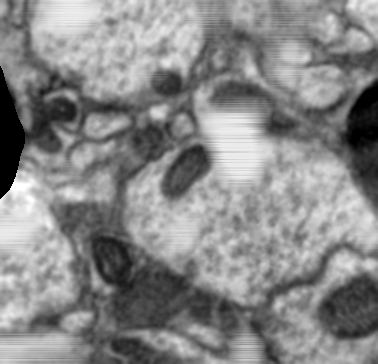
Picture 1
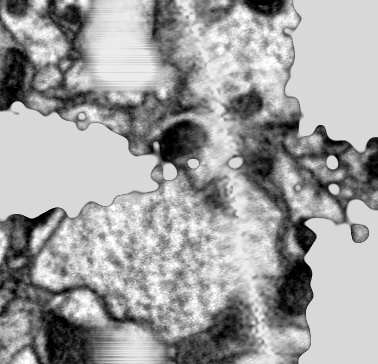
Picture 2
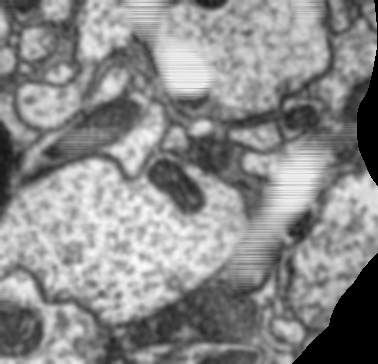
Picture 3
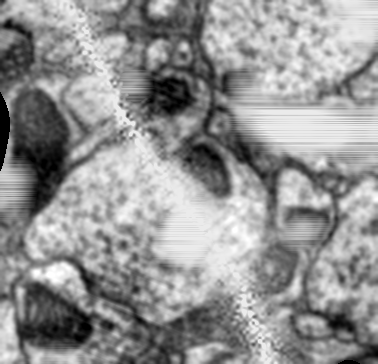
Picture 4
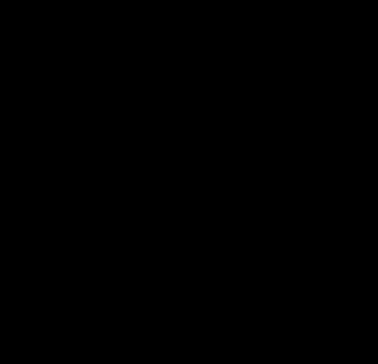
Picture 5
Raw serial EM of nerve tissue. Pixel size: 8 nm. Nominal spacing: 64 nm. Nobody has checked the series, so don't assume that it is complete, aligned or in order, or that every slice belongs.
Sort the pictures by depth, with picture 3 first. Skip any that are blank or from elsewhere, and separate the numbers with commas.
3, 1, 4, 2

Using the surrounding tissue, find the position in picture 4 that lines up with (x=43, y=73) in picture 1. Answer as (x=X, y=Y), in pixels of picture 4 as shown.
(x=359, y=82)

